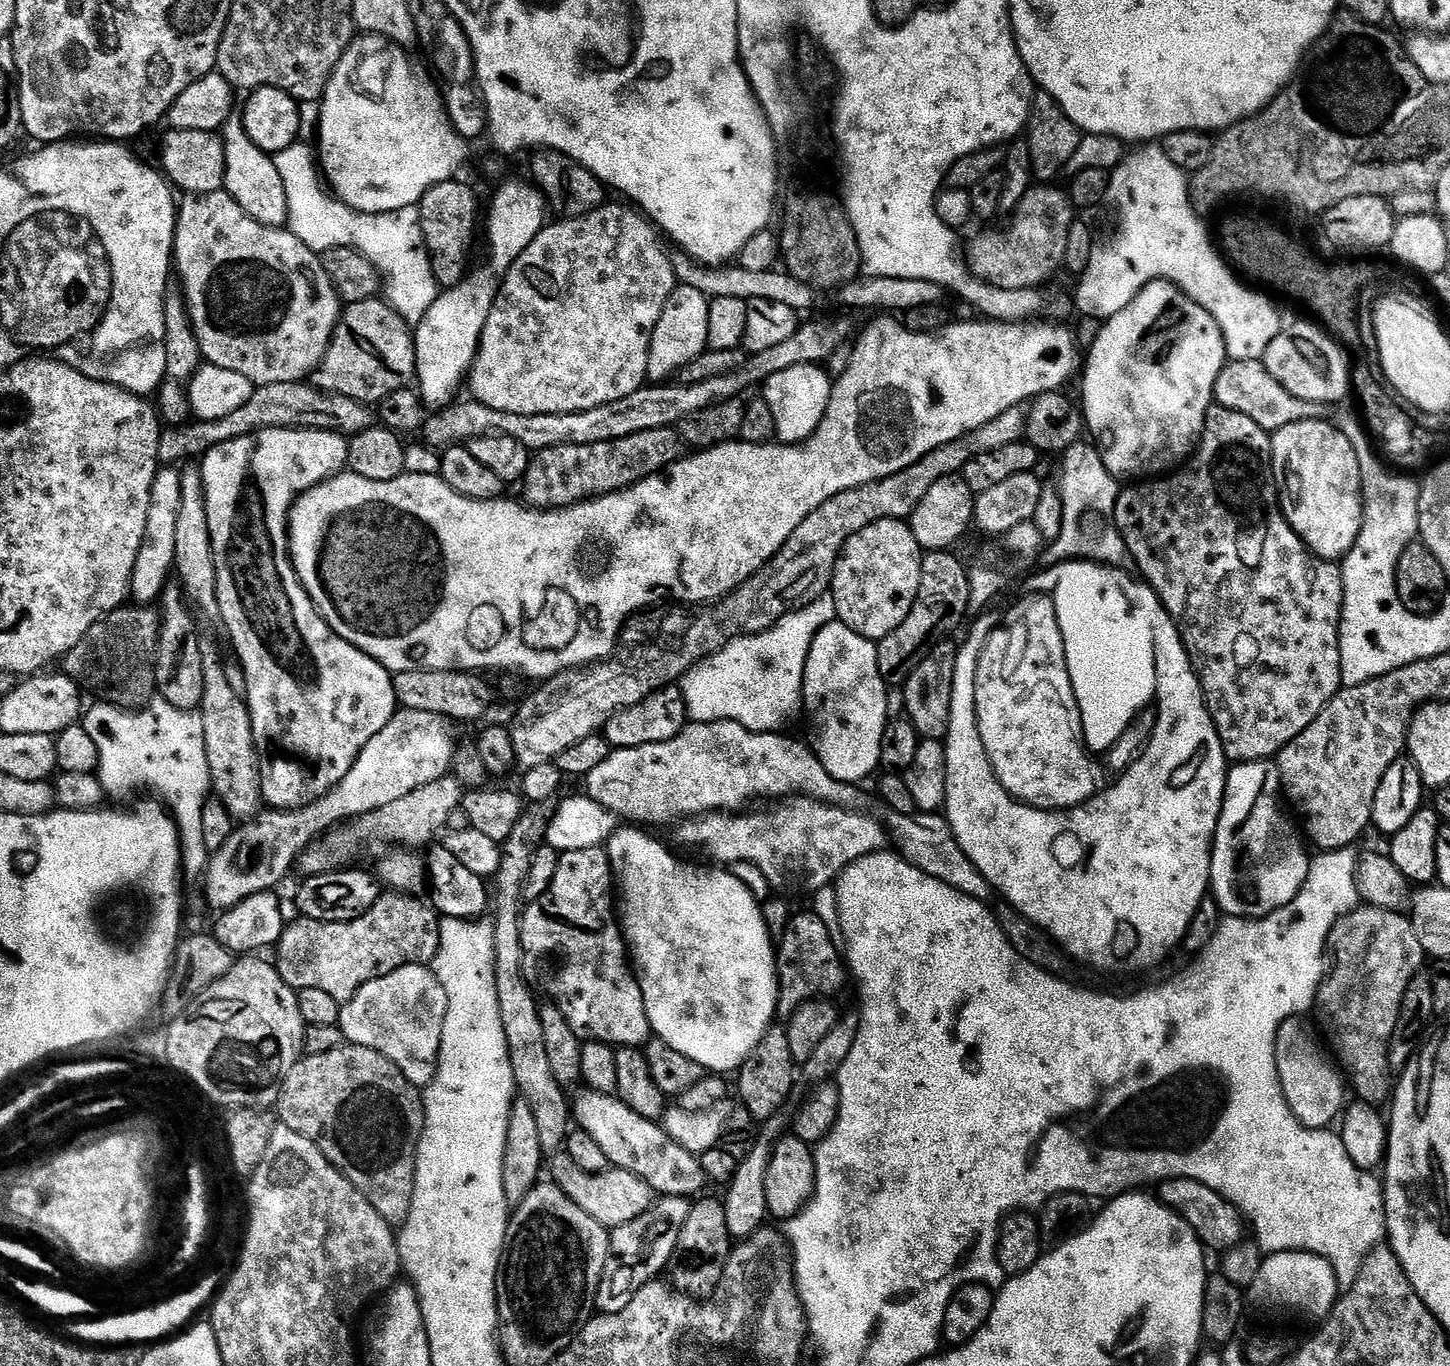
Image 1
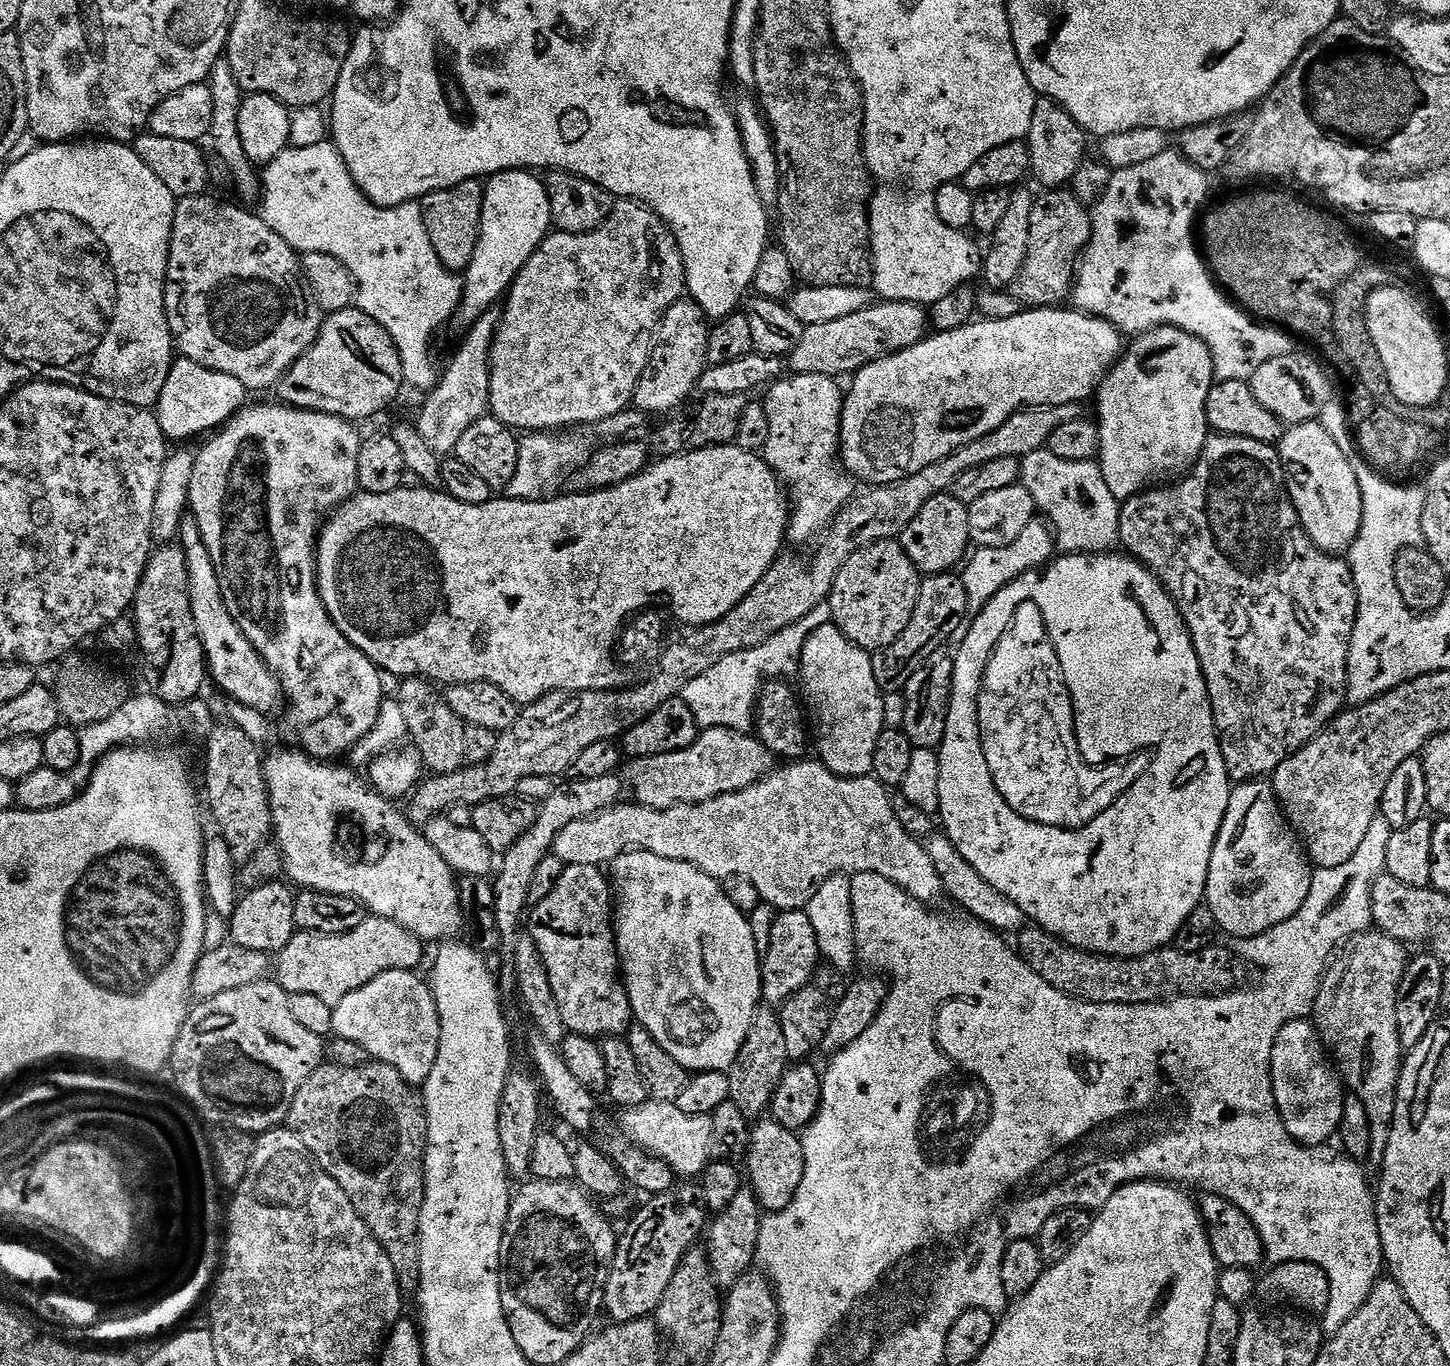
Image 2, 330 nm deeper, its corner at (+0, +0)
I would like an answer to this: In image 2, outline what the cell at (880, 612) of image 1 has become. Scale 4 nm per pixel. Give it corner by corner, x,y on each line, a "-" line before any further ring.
899,539
879,540
860,548
844,563
832,587
832,595
826,603
832,607
832,620
836,627
843,630
846,638
850,638
850,642
854,642
860,648
867,648
869,653
876,654
889,648
902,634
902,630
910,626
921,583
922,574
900,545

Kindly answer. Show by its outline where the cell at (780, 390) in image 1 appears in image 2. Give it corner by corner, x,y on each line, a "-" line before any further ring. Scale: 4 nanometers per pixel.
795,374
785,375
775,381
767,389
768,397
762,400
766,410
766,418
770,418
770,438
766,440
763,450
763,458
772,471
780,477
785,485
796,491
794,496
794,511
788,521
787,539
796,544
808,544
815,541
831,525
834,517
840,513
840,509
852,499
854,495
853,477
848,475
839,455
830,455
830,452
838,452
839,448
834,442
840,442
840,415
844,409
845,393
835,379
822,374

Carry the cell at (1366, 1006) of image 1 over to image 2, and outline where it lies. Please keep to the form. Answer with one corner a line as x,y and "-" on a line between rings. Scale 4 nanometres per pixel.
1379,930
1357,932
1348,937
1331,961
1320,984
1320,993
1316,995
1316,1004
1312,1007
1311,1019
1325,1049
1334,1057
1343,1083
1352,1087
1351,1095
1360,1099
1365,1107
1369,1122
1367,1159
1373,1160
1376,1166
1383,1165
1388,1149
1396,1091
1400,1085
1402,1051
1396,1000
1400,996
1400,984
1409,959
1409,949
1386,933

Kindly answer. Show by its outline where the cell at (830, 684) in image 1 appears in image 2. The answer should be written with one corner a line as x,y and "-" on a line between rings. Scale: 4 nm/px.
829,622
818,626
818,630
814,630
810,638
806,638
804,652
800,655
800,665
802,676
804,672
808,679
804,684
803,695
814,721
814,744
815,747
816,744
820,747
819,759
839,776
869,775
874,766
878,738
886,725
885,693
878,686
876,664
868,649
850,642
850,638
846,638
841,628

